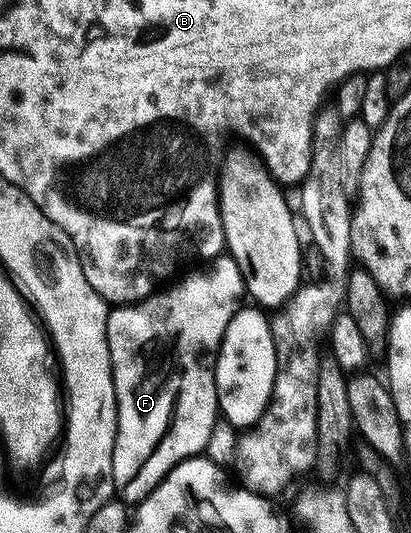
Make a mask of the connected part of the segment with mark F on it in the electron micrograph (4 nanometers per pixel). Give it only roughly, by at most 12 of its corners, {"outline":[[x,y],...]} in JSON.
{"outline":[[220,254],[107,313],[115,496],[137,506],[221,416],[244,303]]}

